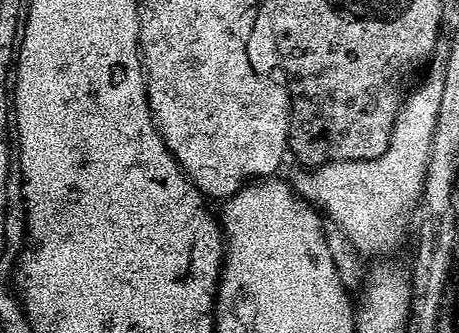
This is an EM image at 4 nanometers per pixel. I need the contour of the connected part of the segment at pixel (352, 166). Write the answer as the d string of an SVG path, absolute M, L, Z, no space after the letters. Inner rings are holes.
M437 66L424 78L423 85L408 100L406 97L393 122L385 154L372 160L350 160L346 166L316 167L313 174L321 181L315 183L309 178L299 190L305 199L320 204L327 211L326 219L330 223L348 229L349 242L353 242L353 246L357 246L357 250L364 257L370 258L379 256L382 252L393 251L395 244L403 240L407 215L411 211L414 213L420 203L438 107L441 106L442 84L443 68ZM370 196L369 220L361 220L361 201L367 201Z

